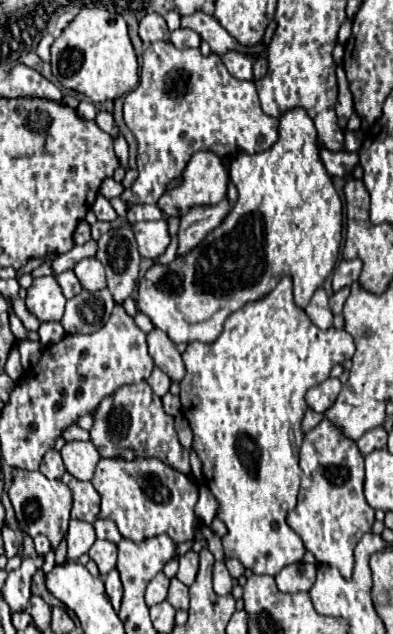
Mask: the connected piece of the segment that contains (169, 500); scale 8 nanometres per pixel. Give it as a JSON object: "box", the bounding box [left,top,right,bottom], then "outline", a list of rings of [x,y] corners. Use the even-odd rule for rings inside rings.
{"box":[90,458,224,560],"outline":[[[102,458],[90,482],[94,484],[96,492],[102,498],[98,518],[116,522],[124,538],[136,544],[158,534],[170,534],[170,538],[178,544],[192,538],[196,540],[206,538],[210,542],[214,558],[224,560],[220,538],[210,534],[208,528],[200,530],[198,534],[194,530],[194,520],[196,520],[194,506],[198,502],[198,486],[188,476],[176,474],[176,470],[164,466],[164,462],[156,458],[136,458],[132,462],[120,458],[110,458],[110,460]]]}

